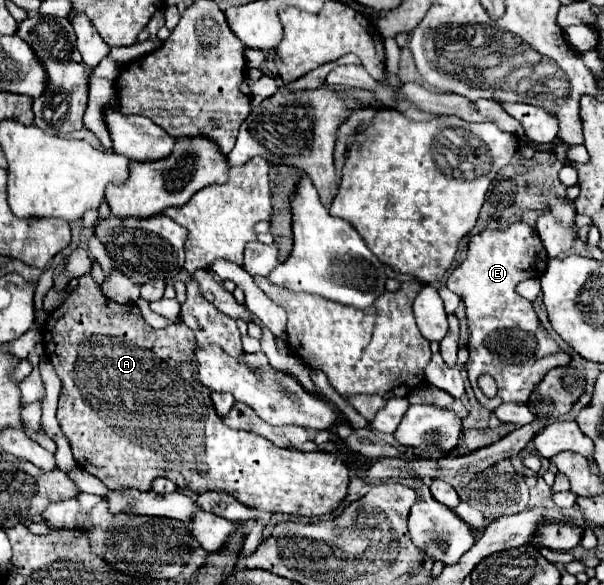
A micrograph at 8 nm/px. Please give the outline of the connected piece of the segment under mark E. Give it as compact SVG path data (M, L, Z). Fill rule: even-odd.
M515 222L505 230L483 230L477 236L471 236L469 240L469 250L465 262L461 262L447 278L447 288L455 292L467 306L467 328L469 328L469 362L467 362L467 372L469 372L469 382L473 386L475 398L479 400L481 406L487 410L495 410L503 402L515 402L515 404L525 404L529 394L533 392L535 384L545 376L547 370L555 366L567 366L571 356L559 348L559 344L549 336L549 332L541 326L537 320L537 314L533 310L533 304L525 300L523 296L517 294L517 284L527 280L527 278L539 278L545 272L547 266L547 252L543 248L543 242L539 240L537 230L531 224L525 222ZM489 374L497 382L497 396L487 398L483 390L479 388L477 380L479 376Z

